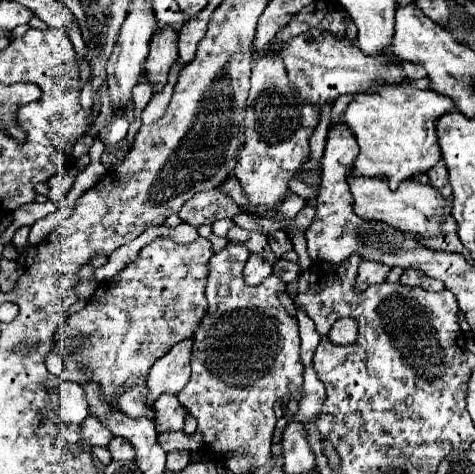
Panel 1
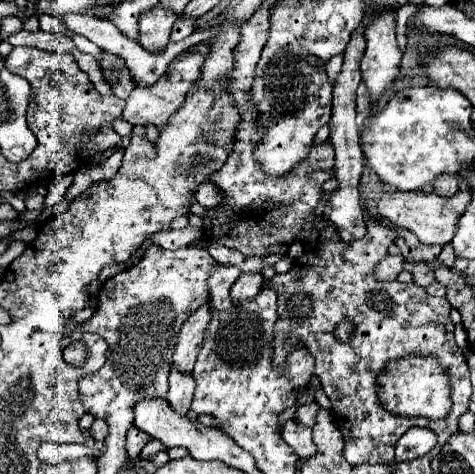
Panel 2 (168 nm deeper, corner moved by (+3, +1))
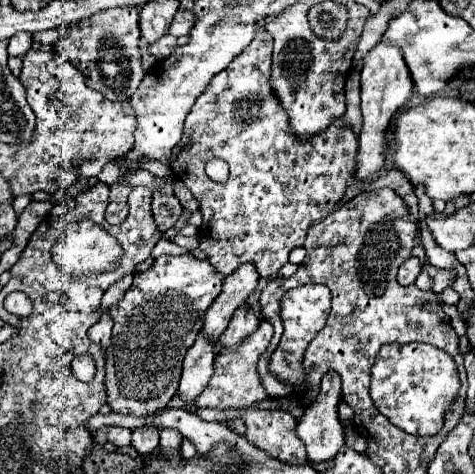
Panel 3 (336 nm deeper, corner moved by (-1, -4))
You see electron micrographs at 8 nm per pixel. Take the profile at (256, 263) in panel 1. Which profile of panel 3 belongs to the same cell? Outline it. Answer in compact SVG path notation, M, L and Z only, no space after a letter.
M250 303L240 305L236 309L236 313L232 315L226 333L222 333L220 345L222 347L234 347L234 345L238 345L238 341L242 341L244 337L248 337L258 327L258 321L260 321L260 317L256 315L256 311L252 309Z

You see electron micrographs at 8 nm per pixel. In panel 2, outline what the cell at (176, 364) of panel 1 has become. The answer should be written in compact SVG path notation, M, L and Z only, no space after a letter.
M202 306L198 308L182 326L180 330L180 338L174 350L174 366L186 374L192 372L196 356L202 348L202 340L204 340L204 332L206 332L206 324L212 320L210 314L210 306Z

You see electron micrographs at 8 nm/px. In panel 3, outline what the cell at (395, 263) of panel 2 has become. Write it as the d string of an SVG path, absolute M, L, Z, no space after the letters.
M408 257L402 265L400 265L400 269L398 269L398 283L400 285L412 285L414 281L416 281L416 277L418 277L418 273L422 271L422 267L420 267L420 259L416 259L416 257Z

